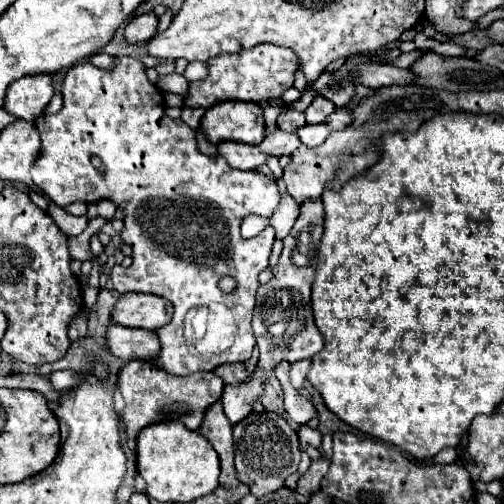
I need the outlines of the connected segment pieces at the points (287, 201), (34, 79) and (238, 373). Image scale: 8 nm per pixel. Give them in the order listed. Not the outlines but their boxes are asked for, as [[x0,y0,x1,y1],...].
[[269,192,299,238],[3,74,53,122],[213,364,249,386]]

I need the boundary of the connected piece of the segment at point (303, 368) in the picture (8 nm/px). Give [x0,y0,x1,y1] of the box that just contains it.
[289,360,311,388]

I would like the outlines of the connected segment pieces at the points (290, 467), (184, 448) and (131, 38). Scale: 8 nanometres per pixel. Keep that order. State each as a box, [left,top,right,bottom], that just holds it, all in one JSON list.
[[233,412,301,496],[137,422,219,502],[125,12,159,44]]

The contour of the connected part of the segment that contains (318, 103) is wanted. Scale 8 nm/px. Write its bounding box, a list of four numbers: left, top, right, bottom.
[305,96,335,124]

